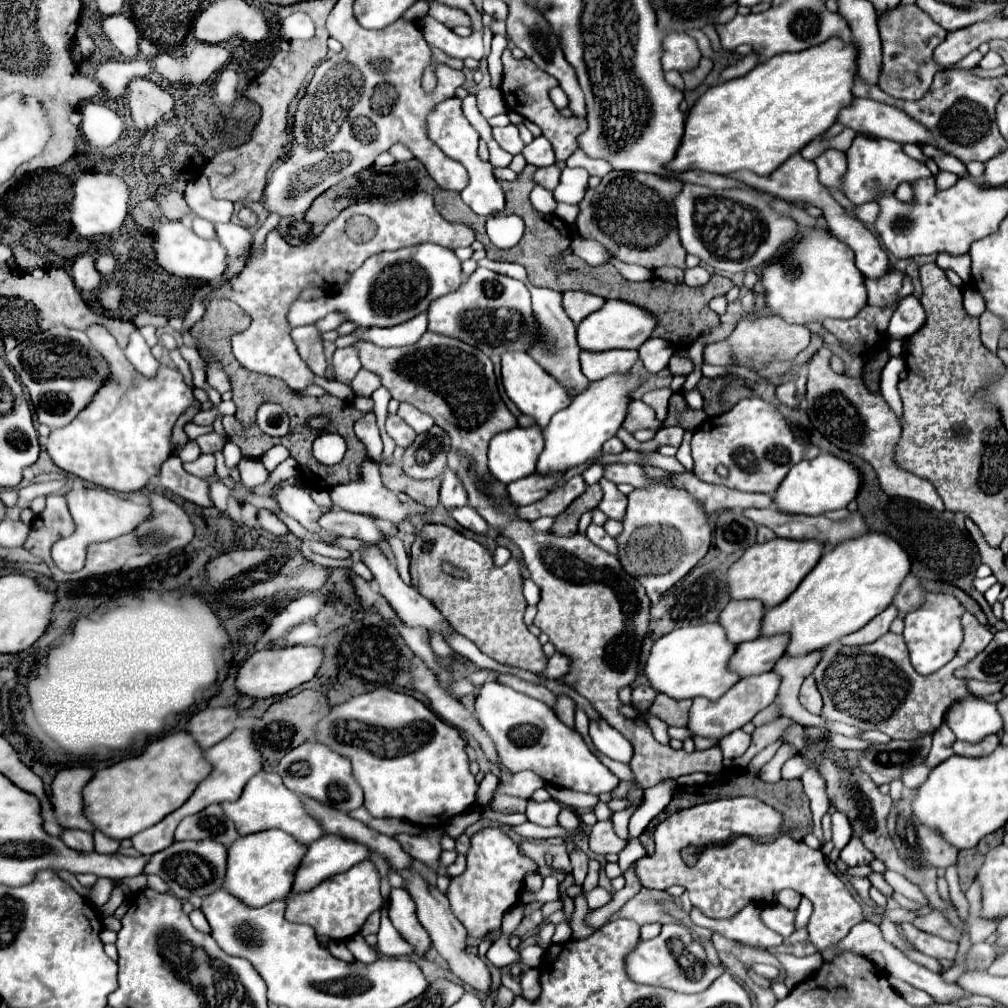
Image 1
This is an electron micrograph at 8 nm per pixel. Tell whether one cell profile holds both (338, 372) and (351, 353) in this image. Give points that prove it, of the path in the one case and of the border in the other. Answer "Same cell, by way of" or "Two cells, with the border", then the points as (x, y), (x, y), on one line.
Same cell, by way of (347, 363)

